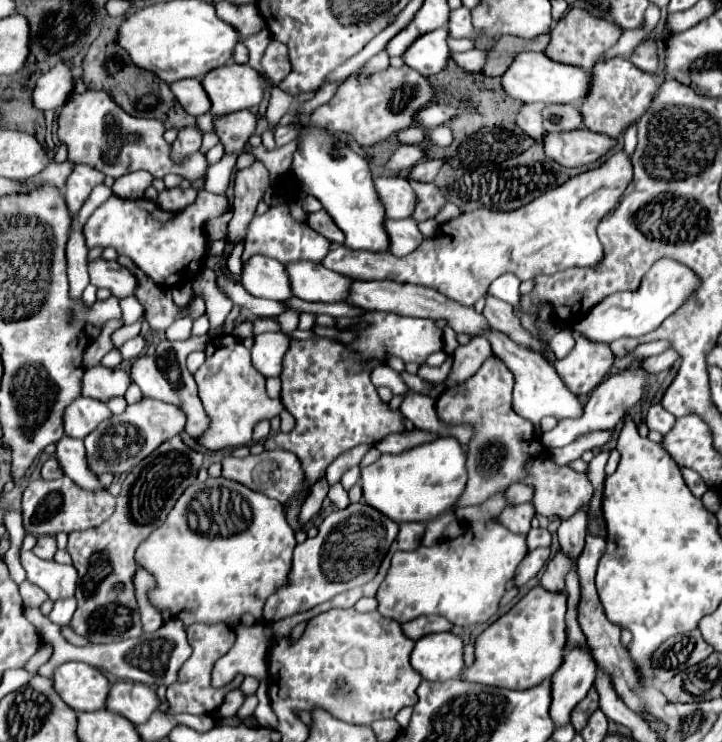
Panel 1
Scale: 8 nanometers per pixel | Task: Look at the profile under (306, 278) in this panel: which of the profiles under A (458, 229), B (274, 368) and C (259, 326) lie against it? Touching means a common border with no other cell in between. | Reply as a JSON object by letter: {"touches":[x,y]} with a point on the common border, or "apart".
{"A":{"touches":[336,271]},"B":"apart","C":"apart"}

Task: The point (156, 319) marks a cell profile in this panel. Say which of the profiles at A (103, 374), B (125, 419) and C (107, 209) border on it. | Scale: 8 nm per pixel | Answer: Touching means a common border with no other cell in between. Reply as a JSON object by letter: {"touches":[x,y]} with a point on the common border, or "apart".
{"A":"apart","B":"apart","C":{"touches":[143,272]}}

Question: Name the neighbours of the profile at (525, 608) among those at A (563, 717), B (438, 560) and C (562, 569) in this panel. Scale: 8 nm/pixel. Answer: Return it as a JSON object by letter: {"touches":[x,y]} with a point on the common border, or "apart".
{"A":{"touches":[560,665]},"B":{"touches":[491,620]},"C":{"touches":[549,590]}}

